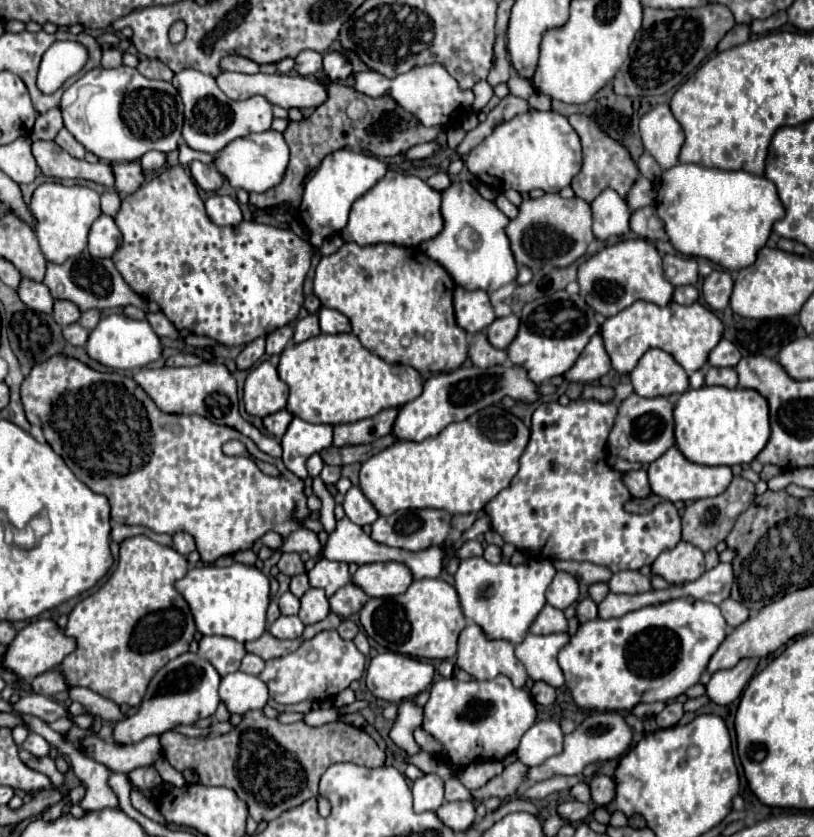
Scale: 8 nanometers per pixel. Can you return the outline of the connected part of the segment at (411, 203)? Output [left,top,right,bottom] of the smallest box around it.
[340,171,444,247]

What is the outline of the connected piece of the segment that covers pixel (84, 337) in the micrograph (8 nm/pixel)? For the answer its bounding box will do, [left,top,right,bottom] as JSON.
[62,323,88,347]

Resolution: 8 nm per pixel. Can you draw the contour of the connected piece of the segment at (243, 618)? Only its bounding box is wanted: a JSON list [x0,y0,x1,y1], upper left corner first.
[176,563,270,643]

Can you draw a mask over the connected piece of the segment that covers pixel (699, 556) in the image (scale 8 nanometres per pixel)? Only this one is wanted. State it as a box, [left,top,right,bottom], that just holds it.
[652,541,704,585]

